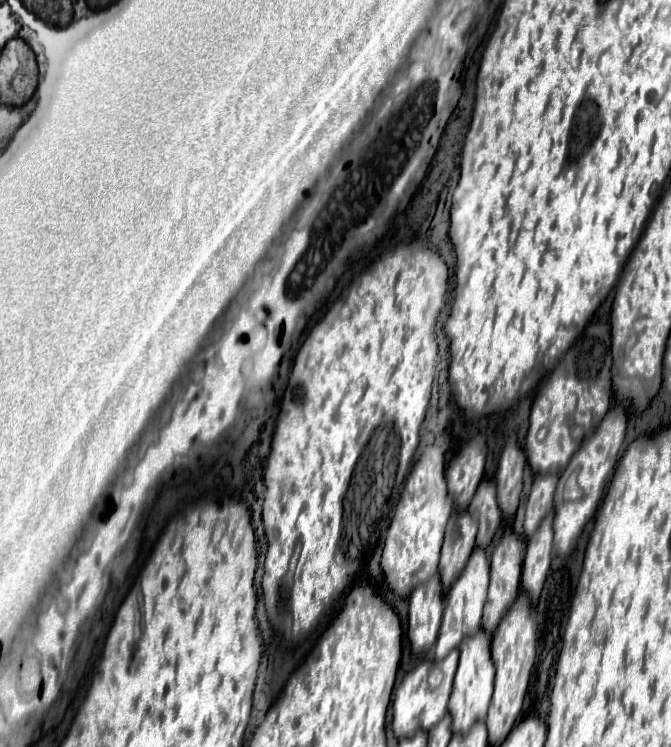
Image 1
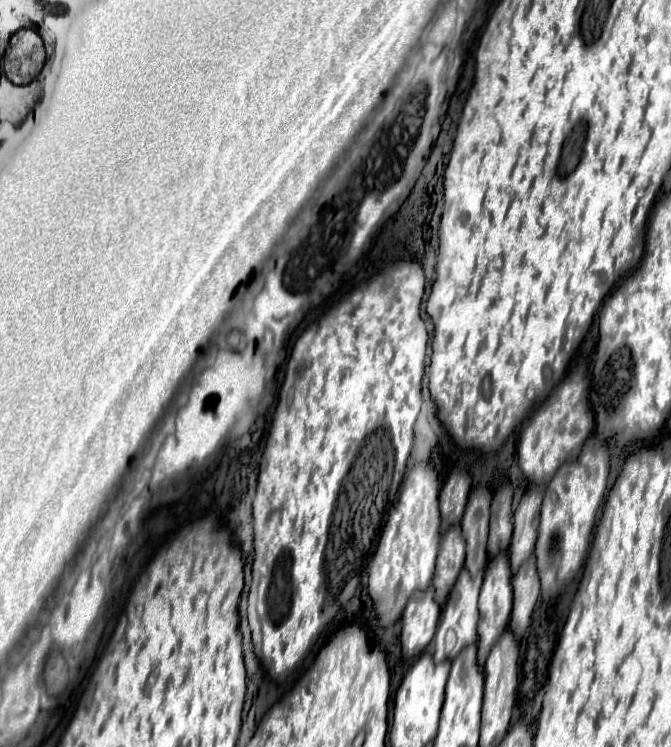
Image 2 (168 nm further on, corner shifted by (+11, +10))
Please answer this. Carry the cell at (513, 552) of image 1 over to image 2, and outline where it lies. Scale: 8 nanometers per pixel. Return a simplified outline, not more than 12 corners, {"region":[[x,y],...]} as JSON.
{"region":[[507,553],[493,557],[479,593],[479,665],[509,623]]}

